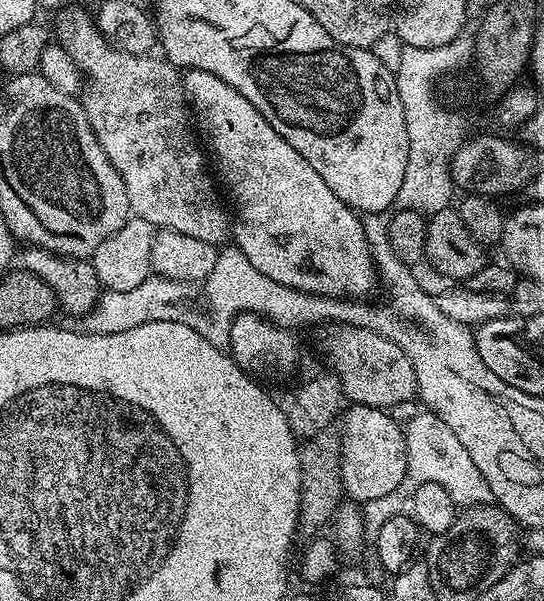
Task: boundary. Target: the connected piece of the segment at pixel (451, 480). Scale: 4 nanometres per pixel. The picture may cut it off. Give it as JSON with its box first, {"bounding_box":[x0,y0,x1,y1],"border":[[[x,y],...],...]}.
{"bounding_box":[403,410,492,508],"border":[[[420,410],[420,415],[412,417],[403,427],[405,449],[407,450],[407,479],[412,484],[436,483],[453,497],[456,508],[478,507],[481,503],[492,502],[489,481],[481,477],[481,469],[473,465],[473,457],[465,453],[465,445],[457,441],[453,429],[441,421],[432,411]]]}

